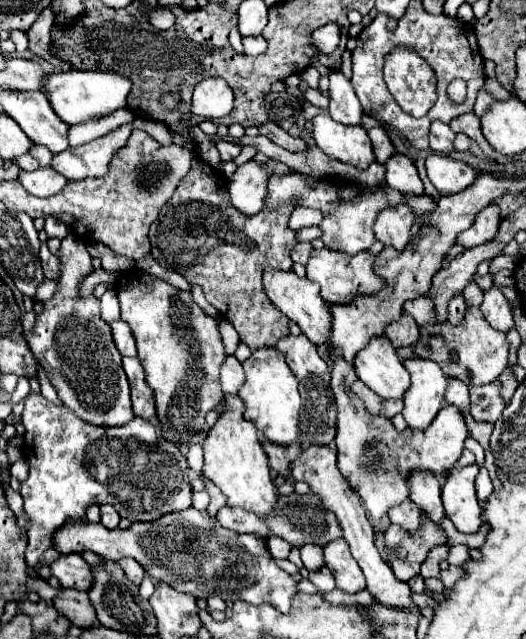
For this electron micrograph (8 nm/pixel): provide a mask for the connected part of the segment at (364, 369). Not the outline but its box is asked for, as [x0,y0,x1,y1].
[354,336,410,398]

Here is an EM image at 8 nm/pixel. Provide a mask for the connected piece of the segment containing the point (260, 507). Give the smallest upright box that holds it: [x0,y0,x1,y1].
[204,396,278,518]

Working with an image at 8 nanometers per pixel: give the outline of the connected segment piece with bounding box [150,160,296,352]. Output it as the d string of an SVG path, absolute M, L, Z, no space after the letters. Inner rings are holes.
M194 160L188 176L180 182L174 196L160 208L160 216L150 226L150 244L152 244L152 258L178 274L182 274L190 284L198 284L204 290L206 300L224 316L228 318L236 332L240 334L242 342L254 352L264 346L272 346L280 336L288 334L288 318L280 314L276 306L272 306L270 298L264 294L262 286L262 270L266 266L278 270L292 270L290 250L296 244L296 232L288 228L288 216L292 208L284 208L284 212L268 212L266 208L260 210L256 216L248 218L236 208L232 208L228 200L228 182L222 174L218 174L210 164L202 160Z

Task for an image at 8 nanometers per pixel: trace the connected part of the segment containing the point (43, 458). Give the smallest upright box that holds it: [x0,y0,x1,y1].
[20,392,192,568]

